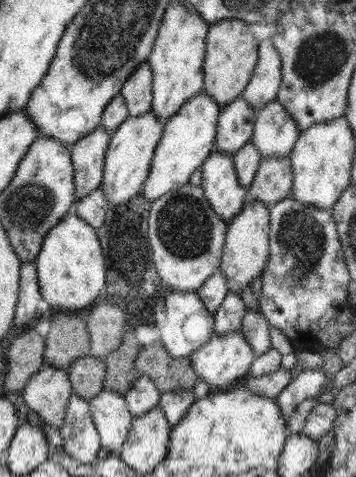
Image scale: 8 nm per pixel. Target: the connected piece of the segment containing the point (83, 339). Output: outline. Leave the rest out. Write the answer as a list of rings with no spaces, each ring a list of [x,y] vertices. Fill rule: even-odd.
[[[56,314],[45,341],[45,365],[68,370],[79,357],[90,355],[90,343],[91,338],[82,318]]]

